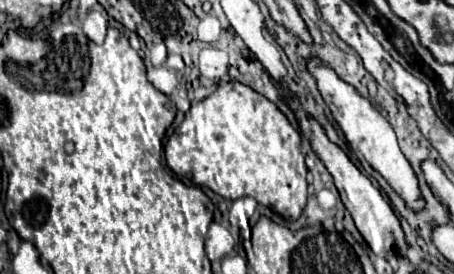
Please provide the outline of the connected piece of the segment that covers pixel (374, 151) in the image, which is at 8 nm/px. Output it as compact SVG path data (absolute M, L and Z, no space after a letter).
M312 59L308 63L308 71L316 77L318 89L322 93L322 99L330 107L332 117L336 119L336 123L340 125L340 129L344 131L350 147L354 151L358 151L362 155L362 159L368 161L368 165L374 171L378 171L388 181L388 185L404 199L404 203L408 205L408 209L412 209L414 213L422 211L426 207L426 201L424 201L422 191L418 187L418 177L416 177L412 165L408 163L408 159L404 157L404 153L400 151L396 135L394 135L390 123L372 107L372 103L368 99L364 99L352 85L344 83L342 79L338 79L338 75L330 67L326 67L324 63Z

